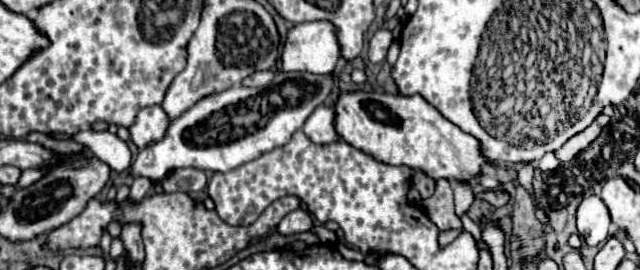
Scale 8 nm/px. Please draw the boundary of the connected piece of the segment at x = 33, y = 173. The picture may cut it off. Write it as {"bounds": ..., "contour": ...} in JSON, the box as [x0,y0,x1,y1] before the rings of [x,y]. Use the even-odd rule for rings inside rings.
{"bounds":[19,167,49,187],"contour":[[[45,167],[45,169],[27,169],[27,171],[23,171],[21,173],[21,179],[19,179],[19,187],[29,187],[31,183],[35,183],[37,179],[41,179],[45,173],[49,171],[49,167]]]}

